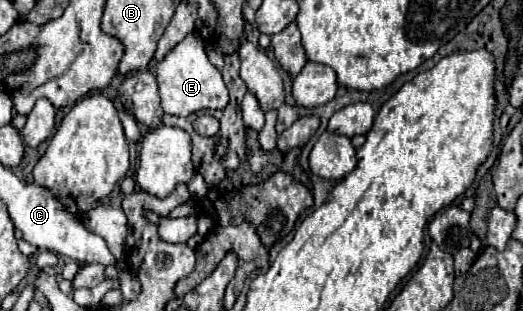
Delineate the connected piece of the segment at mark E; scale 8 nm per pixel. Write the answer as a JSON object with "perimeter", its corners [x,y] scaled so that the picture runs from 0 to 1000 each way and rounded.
{"perimeter":[[[361,106],[346,138],[338,138],[312,196],[300,209],[300,267],[308,299],[308,344],[315,363],[358,376],[384,350],[430,350],[438,331],[438,299],[426,267],[423,235],[396,190],[388,125],[380,106]]]}

